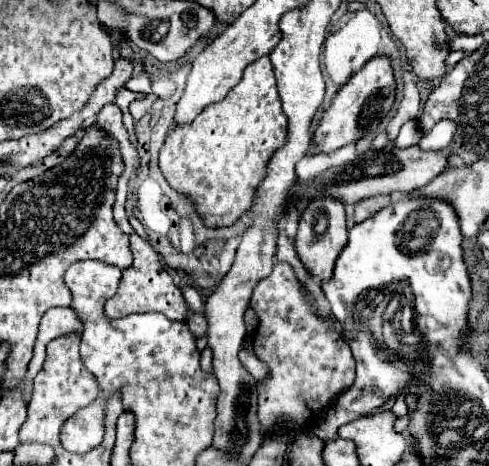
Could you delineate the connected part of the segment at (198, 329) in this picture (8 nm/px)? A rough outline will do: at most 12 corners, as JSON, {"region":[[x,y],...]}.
{"region":[[188,312],[188,328],[196,338],[208,336],[202,314]]}

